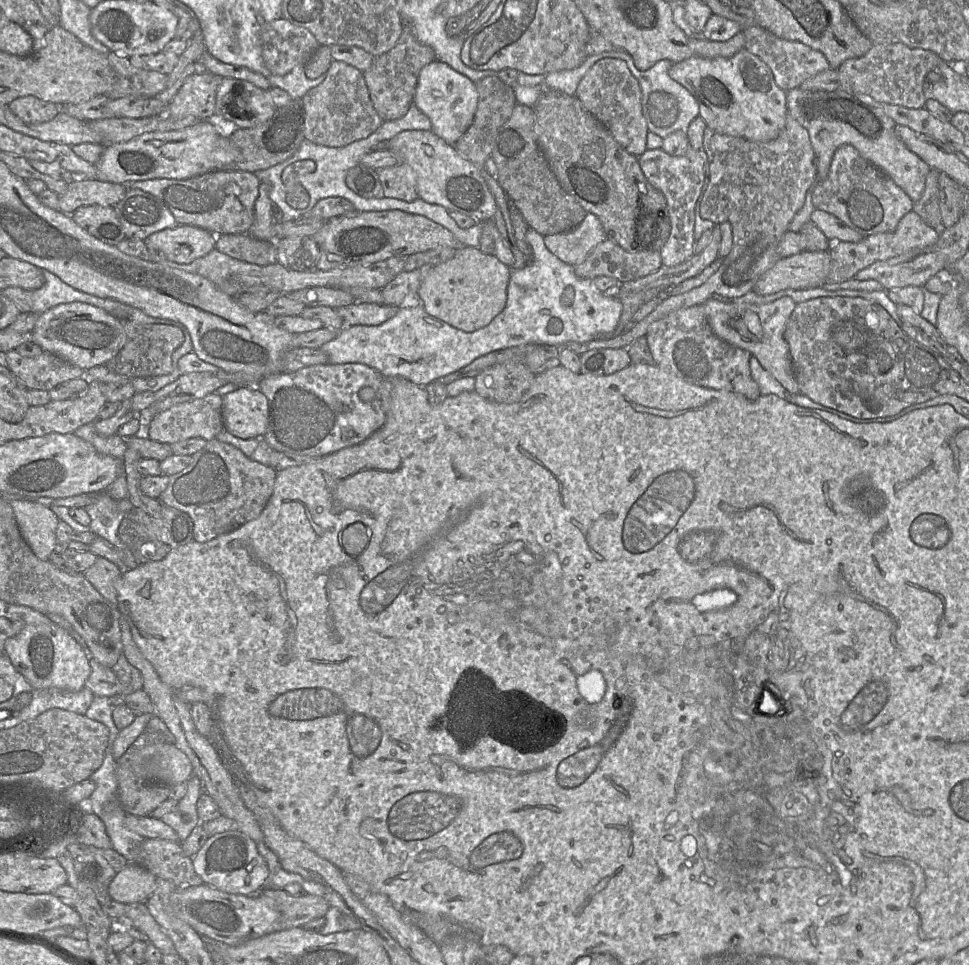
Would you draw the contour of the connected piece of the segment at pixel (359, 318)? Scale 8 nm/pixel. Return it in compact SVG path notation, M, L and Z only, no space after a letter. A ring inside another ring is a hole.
M354 302L335 309L346 326L377 326L392 318L399 307L384 304Z

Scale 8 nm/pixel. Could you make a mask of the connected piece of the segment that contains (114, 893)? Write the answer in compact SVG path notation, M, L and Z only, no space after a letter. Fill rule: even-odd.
M129 862L111 881L108 892L112 900L124 904L145 902L156 889L157 877L143 866Z

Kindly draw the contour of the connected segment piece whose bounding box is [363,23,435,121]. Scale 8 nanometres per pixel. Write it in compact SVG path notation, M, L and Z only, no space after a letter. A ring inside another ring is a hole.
M404 25L396 45L388 52L375 57L372 65L363 71L370 99L377 113L384 121L401 118L412 103L421 69L435 60L434 50L419 42L410 25Z

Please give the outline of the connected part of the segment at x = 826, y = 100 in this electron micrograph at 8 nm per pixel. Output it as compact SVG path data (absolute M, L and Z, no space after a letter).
M793 88L787 91L787 106L788 113L809 133L817 157L817 180L827 178L835 151L842 145L851 145L861 157L884 171L913 202L920 199L931 168L896 136L895 121L881 109L840 88L833 91Z

